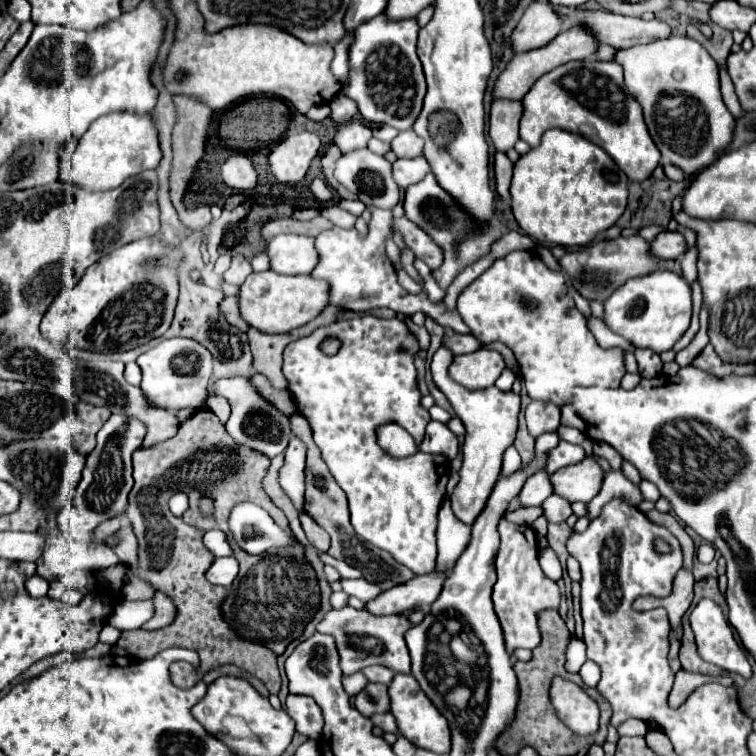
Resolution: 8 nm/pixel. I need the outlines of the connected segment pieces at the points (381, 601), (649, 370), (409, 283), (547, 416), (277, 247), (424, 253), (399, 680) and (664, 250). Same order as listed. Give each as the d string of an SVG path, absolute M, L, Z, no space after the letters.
M436 571L430 575L418 575L406 585L398 585L394 589L384 591L380 597L370 601L366 609L374 615L400 615L410 613L418 607L432 605L442 591L444 579L446 577Z
M636 349L636 361L642 377L656 377L662 373L660 355L654 353L652 349Z
M404 270L397 271L398 282L409 293L418 294L421 292L421 286L414 281Z
M532 401L526 407L528 431L538 437L546 431L556 431L560 427L560 409L550 401Z
M276 235L268 241L266 253L276 273L312 273L318 265L314 237L308 235Z
M406 217L394 219L394 229L398 229L404 235L406 247L410 247L414 251L414 255L420 257L430 269L438 269L442 265L442 261L444 261L442 247L436 245L426 231L422 231L418 225L408 221Z
M398 673L390 683L390 699L392 699L392 715L398 721L400 733L412 741L414 745L434 751L434 753L450 753L450 725L446 717L434 707L434 703L424 695L418 681L412 675Z
M662 231L650 245L660 259L678 259L686 251L686 239L678 231Z

